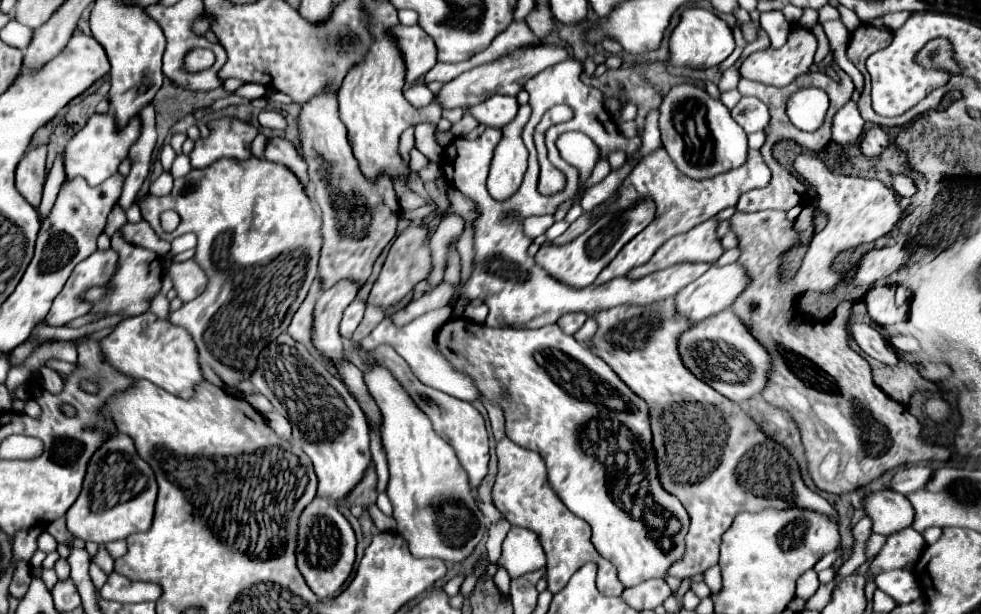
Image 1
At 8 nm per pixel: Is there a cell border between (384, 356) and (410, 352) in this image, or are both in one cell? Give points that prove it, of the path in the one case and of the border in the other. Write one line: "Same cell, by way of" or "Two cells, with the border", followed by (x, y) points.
Two cells, with the border (365, 354), (380, 345), (389, 345), (409, 365), (410, 371), (413, 372), (417, 380), (420, 380), (425, 386), (430, 386), (446, 394)

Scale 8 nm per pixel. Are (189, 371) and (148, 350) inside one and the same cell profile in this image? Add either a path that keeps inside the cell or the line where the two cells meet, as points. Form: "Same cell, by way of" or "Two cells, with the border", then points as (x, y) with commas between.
Same cell, by way of (167, 361)

